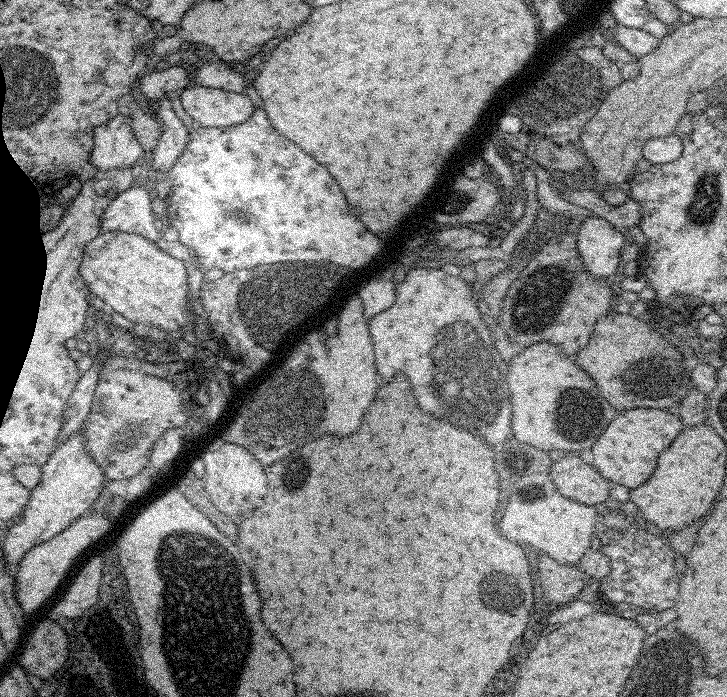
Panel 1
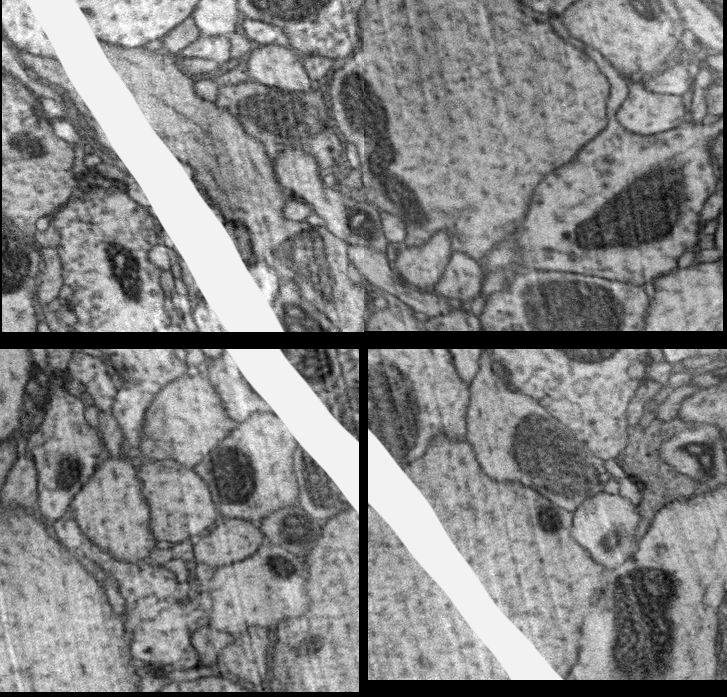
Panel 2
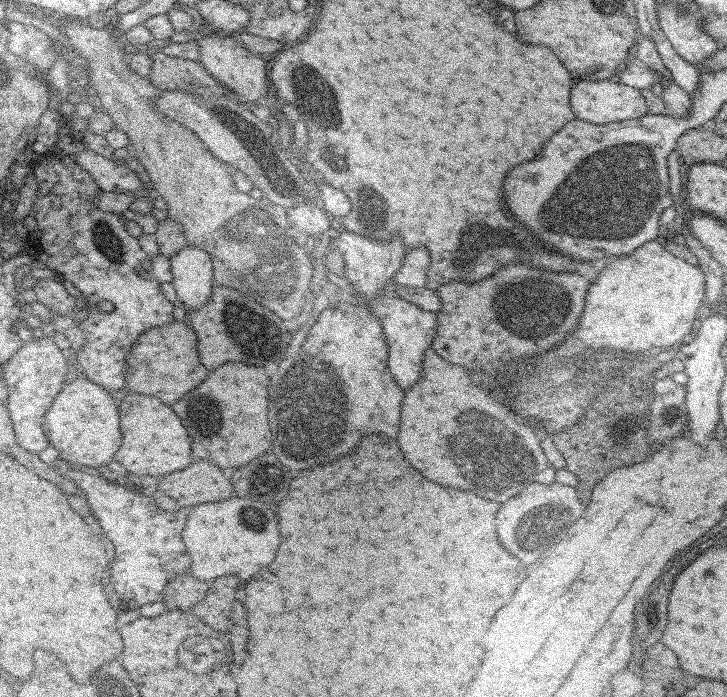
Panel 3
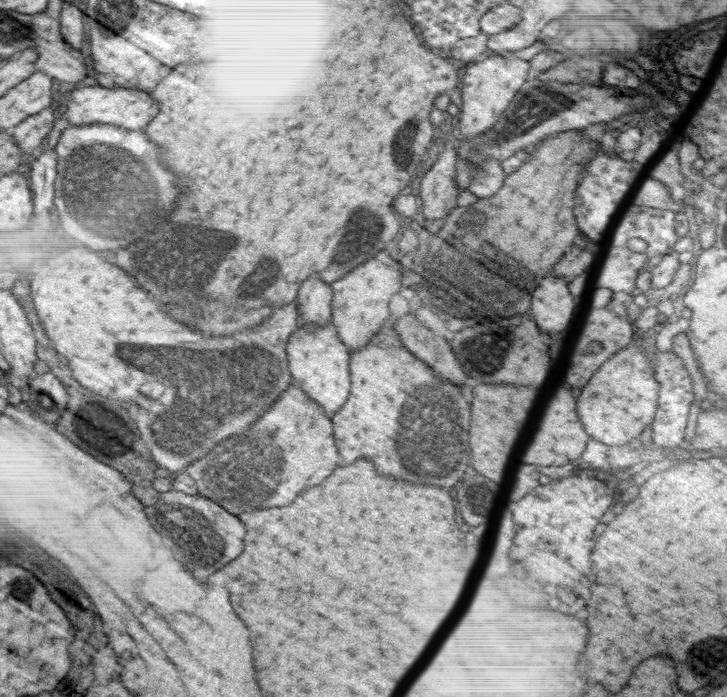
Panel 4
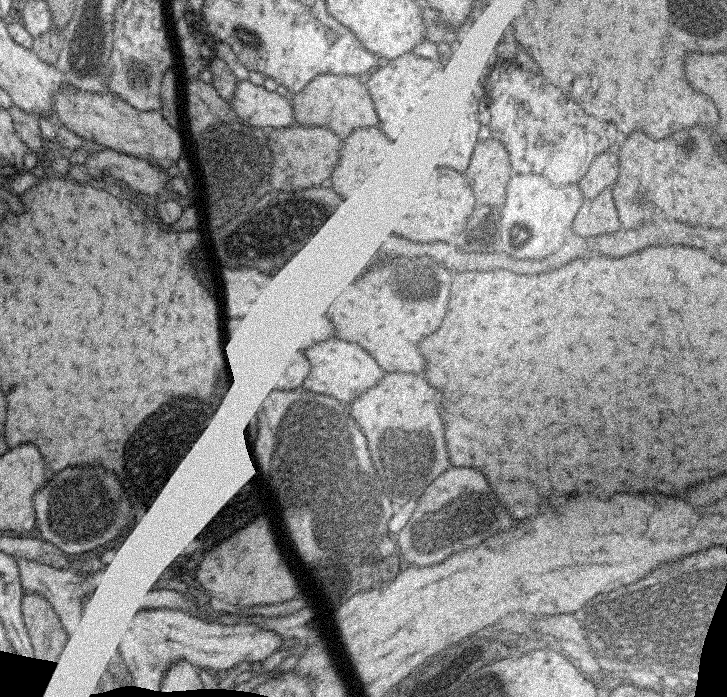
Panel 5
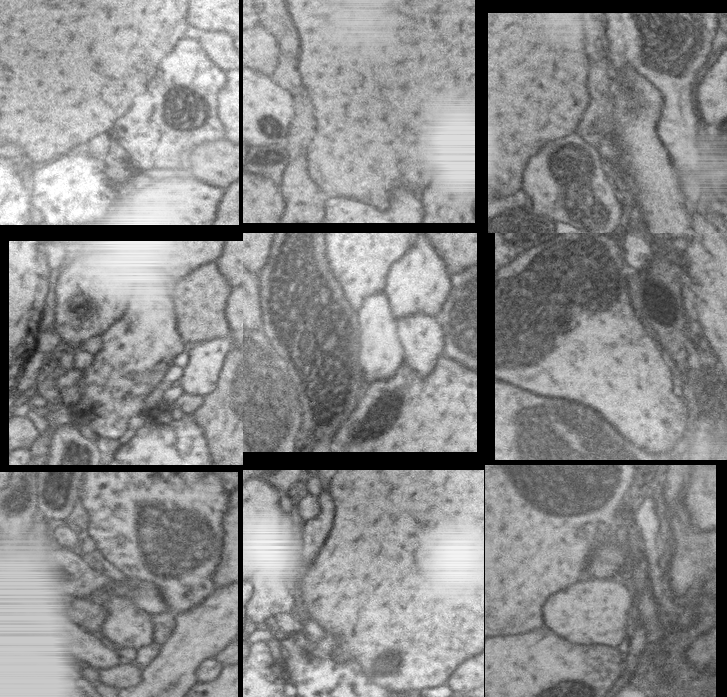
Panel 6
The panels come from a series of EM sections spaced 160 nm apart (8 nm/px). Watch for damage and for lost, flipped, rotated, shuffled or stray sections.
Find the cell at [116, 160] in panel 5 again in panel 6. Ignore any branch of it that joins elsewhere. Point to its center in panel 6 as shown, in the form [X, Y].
[274, 593]

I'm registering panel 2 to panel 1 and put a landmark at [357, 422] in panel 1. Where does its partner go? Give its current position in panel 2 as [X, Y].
[483, 452]

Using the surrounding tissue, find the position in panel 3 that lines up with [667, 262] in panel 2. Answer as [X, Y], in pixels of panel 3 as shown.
[619, 251]

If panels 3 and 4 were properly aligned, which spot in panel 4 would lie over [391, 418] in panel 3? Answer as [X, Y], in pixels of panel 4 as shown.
[348, 424]

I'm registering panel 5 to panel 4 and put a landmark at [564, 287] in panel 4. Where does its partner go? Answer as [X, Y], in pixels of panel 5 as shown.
[234, 85]

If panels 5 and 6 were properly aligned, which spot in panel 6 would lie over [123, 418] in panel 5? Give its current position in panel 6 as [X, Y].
[506, 520]

